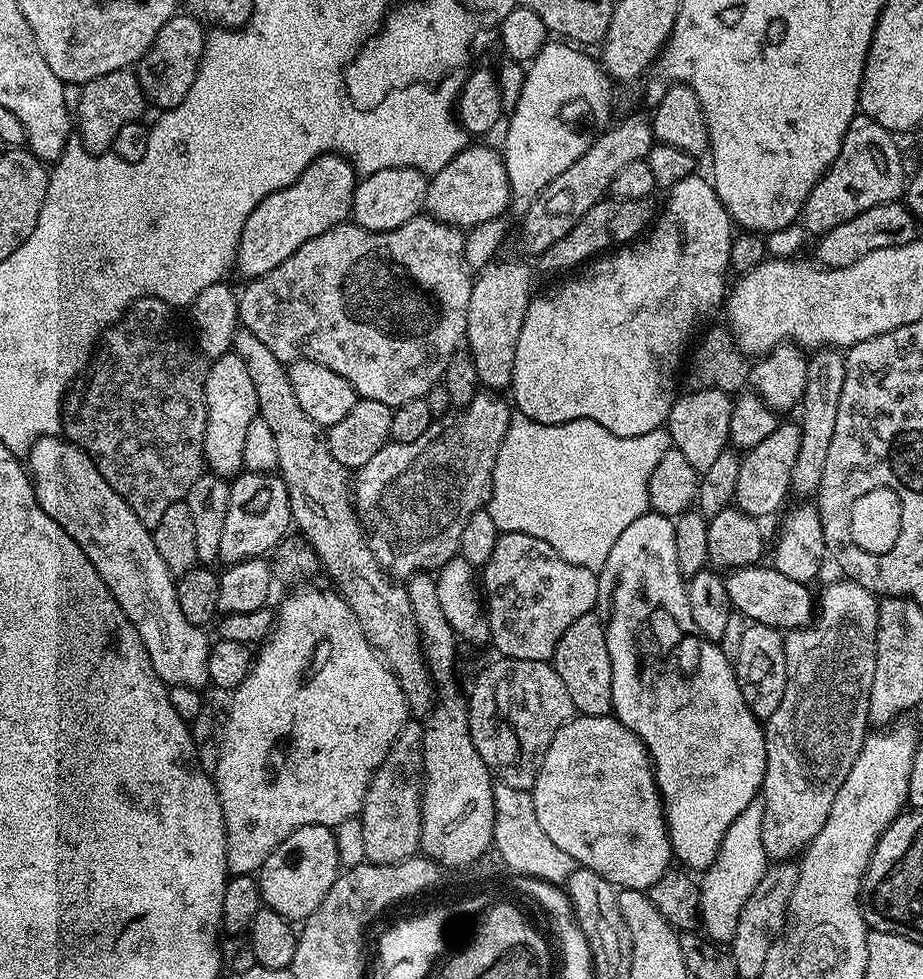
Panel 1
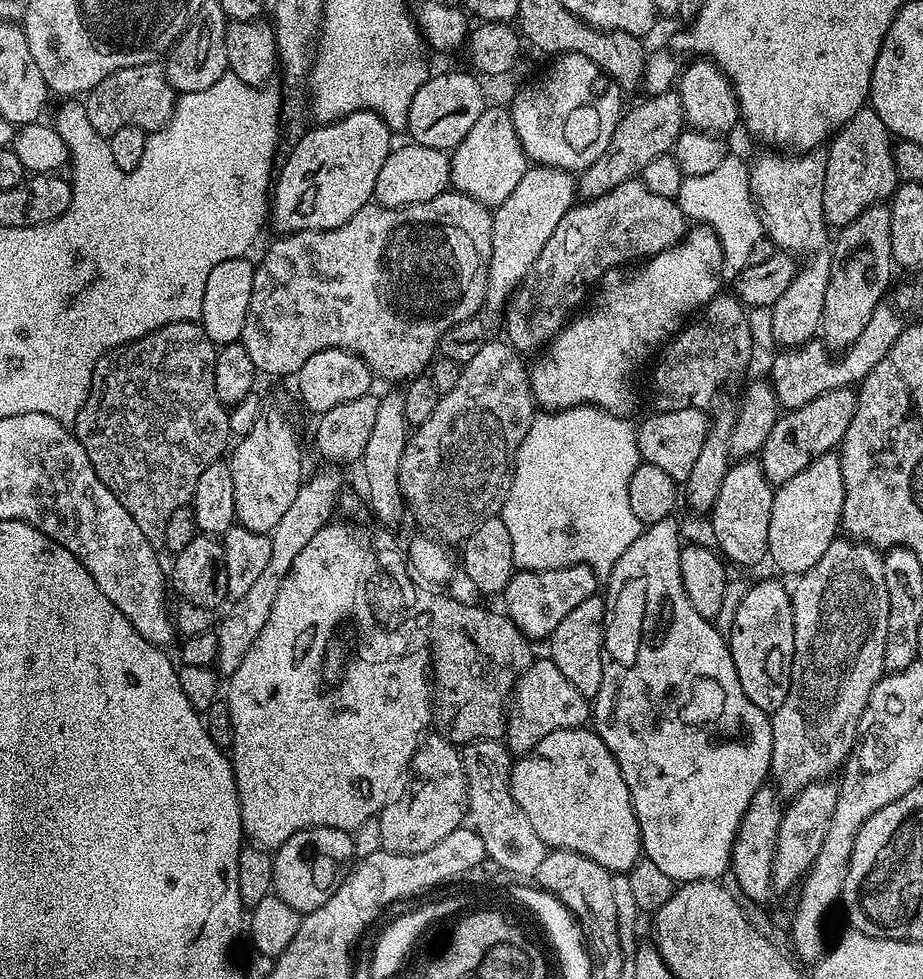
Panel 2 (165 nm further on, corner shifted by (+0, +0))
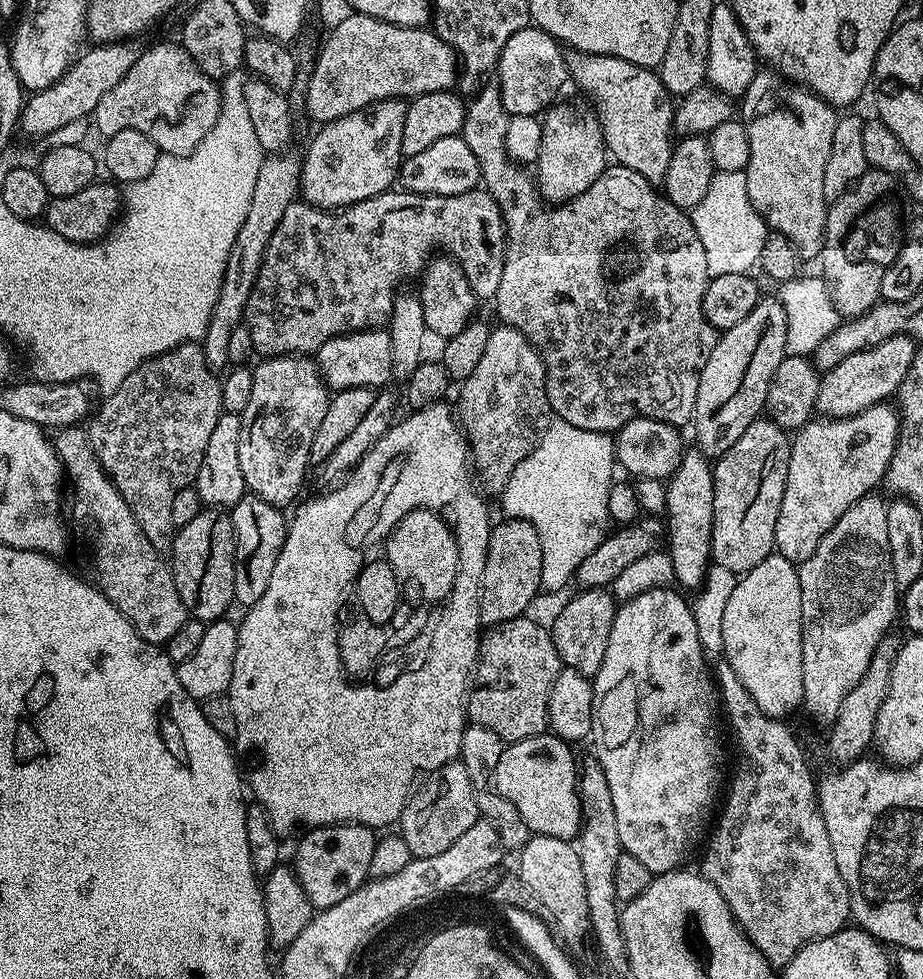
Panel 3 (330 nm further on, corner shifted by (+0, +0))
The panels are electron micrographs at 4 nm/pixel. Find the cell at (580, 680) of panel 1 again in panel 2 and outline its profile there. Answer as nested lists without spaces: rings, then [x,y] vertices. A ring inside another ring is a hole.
[[[603,595],[586,598],[579,606],[574,606],[558,626],[554,626],[552,635],[546,641],[547,655],[562,670],[562,674],[573,685],[578,694],[586,698],[595,698],[598,686],[602,686],[602,662],[604,661],[604,621],[608,605]]]

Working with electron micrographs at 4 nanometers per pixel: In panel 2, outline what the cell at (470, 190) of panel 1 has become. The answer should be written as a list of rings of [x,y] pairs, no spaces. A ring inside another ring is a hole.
[[[485,107],[482,114],[478,114],[478,122],[470,126],[470,134],[462,138],[456,148],[451,149],[452,162],[451,187],[457,192],[466,194],[478,202],[487,204],[489,209],[496,209],[510,193],[514,186],[522,182],[522,174],[530,167],[530,161],[522,146],[519,144],[518,133],[511,120],[507,107]]]

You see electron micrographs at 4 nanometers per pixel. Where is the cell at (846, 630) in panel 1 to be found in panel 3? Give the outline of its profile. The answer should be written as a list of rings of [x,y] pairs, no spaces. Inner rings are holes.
[[[876,494],[863,496],[858,502],[854,502],[846,510],[846,514],[842,514],[842,518],[838,518],[838,522],[834,522],[834,526],[826,534],[826,538],[822,538],[822,542],[818,546],[818,550],[814,550],[814,554],[804,564],[799,565],[800,585],[802,586],[802,682],[804,683],[804,702],[803,707],[808,708],[808,712],[823,726],[831,725],[838,714],[838,708],[842,706],[842,700],[846,698],[846,694],[850,694],[850,690],[854,690],[854,686],[858,686],[858,682],[862,678],[862,674],[866,674],[866,670],[870,666],[870,658],[874,658],[874,650],[878,650],[878,642],[882,642],[884,636],[889,635],[892,619],[898,616],[898,589],[894,582],[894,566],[890,566],[890,538],[886,530],[886,510],[888,504],[880,501]]]

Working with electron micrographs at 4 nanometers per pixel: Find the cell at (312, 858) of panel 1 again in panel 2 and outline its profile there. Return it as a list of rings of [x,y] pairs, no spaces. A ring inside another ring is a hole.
[[[307,828],[290,838],[278,849],[275,849],[274,882],[272,890],[275,895],[286,902],[295,912],[307,914],[318,910],[326,898],[338,890],[338,886],[352,871],[354,842],[351,835],[337,828]]]

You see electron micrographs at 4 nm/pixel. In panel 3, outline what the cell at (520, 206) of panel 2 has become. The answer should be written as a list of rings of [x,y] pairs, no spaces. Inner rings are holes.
[[[556,102],[542,116],[542,146],[538,150],[538,158],[534,165],[534,179],[540,195],[549,205],[555,206],[565,200],[573,200],[582,190],[590,190],[594,182],[606,167],[606,149],[604,135],[600,133],[600,121],[595,111],[587,112],[576,104],[560,104]]]

